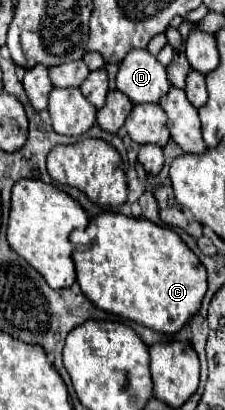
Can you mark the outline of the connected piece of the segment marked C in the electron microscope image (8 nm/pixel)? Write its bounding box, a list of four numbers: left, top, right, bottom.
[71,211,207,333]

